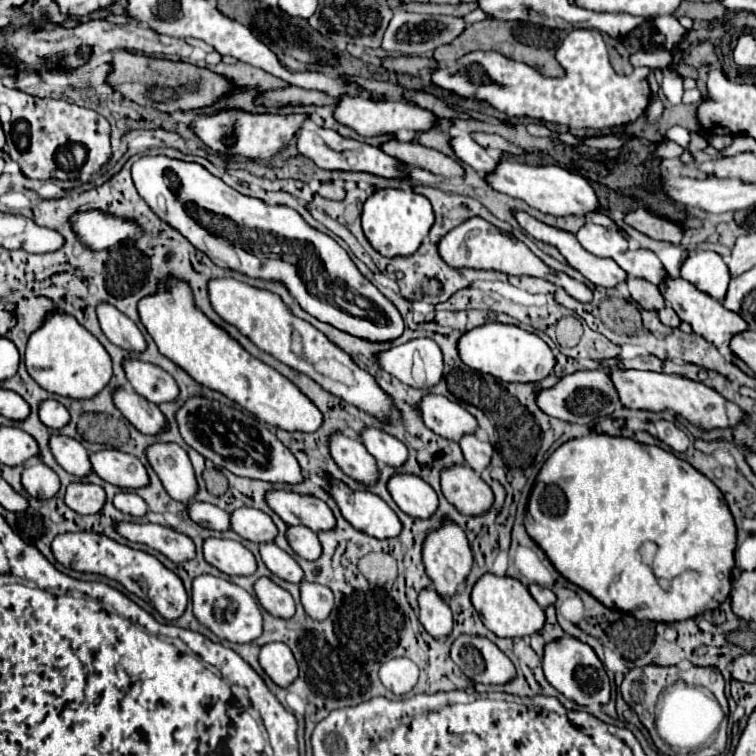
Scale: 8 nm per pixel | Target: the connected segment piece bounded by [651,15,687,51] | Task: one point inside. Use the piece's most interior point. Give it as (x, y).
(670, 27)

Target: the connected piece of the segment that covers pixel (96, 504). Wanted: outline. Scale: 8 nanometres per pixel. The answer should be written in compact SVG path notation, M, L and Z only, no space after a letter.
M81 481L69 483L65 493L65 503L81 515L91 515L103 507L105 491L93 483L81 483Z

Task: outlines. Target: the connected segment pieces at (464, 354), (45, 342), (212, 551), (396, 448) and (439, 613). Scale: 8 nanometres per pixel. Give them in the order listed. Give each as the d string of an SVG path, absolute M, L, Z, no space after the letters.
M491 321L471 331L465 331L457 341L457 351L467 367L481 373L491 373L493 377L507 383L541 381L555 367L555 357L543 339L539 339L535 333L527 333L515 325L505 325L499 321Z
M59 311L47 315L41 327L31 333L25 351L25 365L29 375L43 389L71 399L89 399L111 379L111 357L105 347L101 347L97 337L81 327L75 317Z
M209 537L203 543L203 557L209 565L227 575L253 575L257 569L255 557L239 541Z
M365 427L361 431L361 441L363 441L365 449L377 459L377 463L399 467L407 459L407 447L405 447L405 443L401 443L399 439L395 439L393 435L385 433L381 429Z
M431 587L419 593L419 619L433 637L447 637L451 633L451 609L445 599Z

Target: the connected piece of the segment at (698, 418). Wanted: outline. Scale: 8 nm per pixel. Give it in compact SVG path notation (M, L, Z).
M605 369L611 377L613 387L619 393L621 403L627 409L647 409L647 411L663 411L673 409L679 415L687 417L691 423L695 423L701 429L713 429L713 427L733 427L743 419L743 413L737 405L725 401L717 391L711 387L691 381L681 375L669 375L669 373L657 373L657 371L639 371L639 369Z

